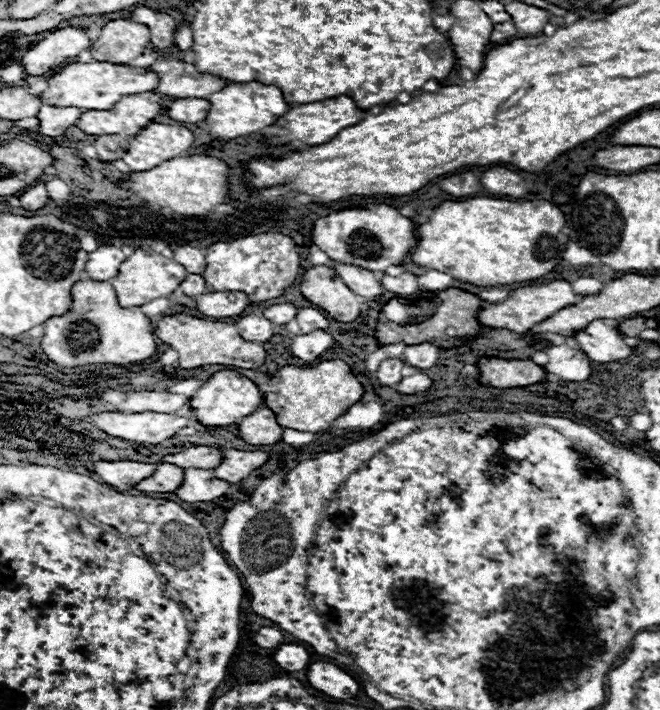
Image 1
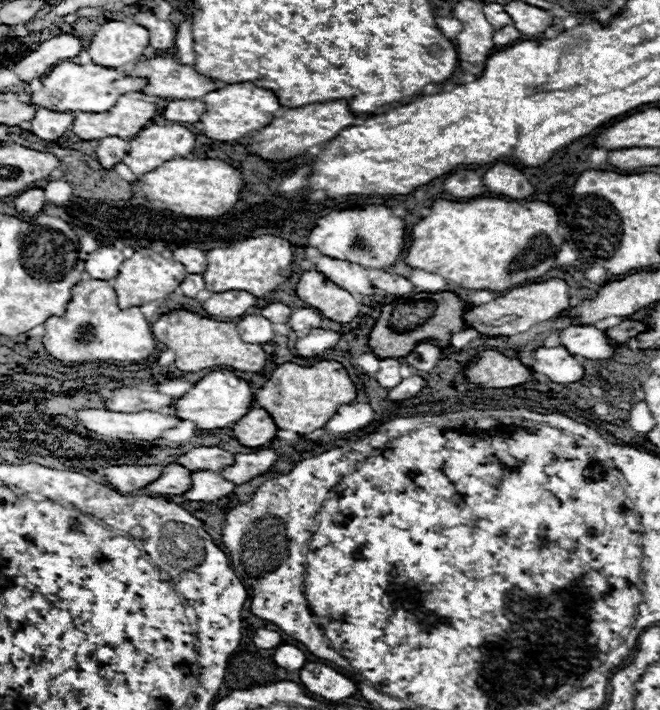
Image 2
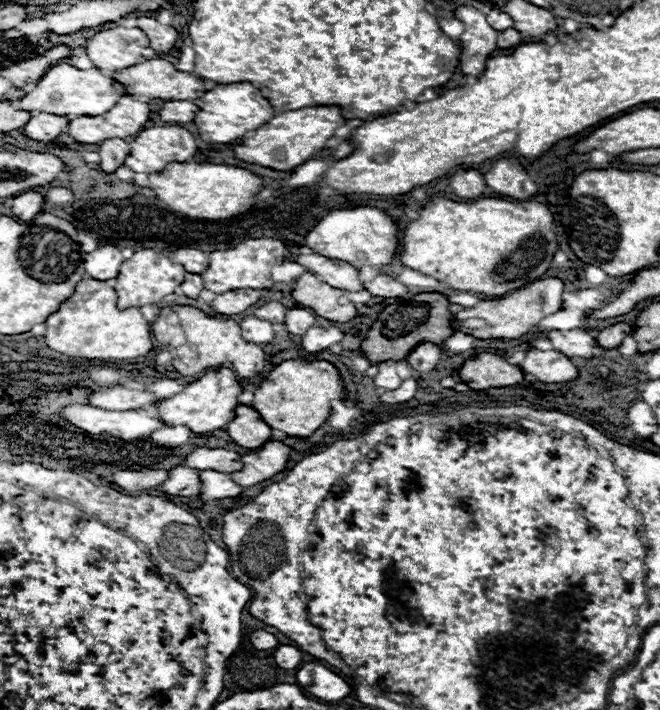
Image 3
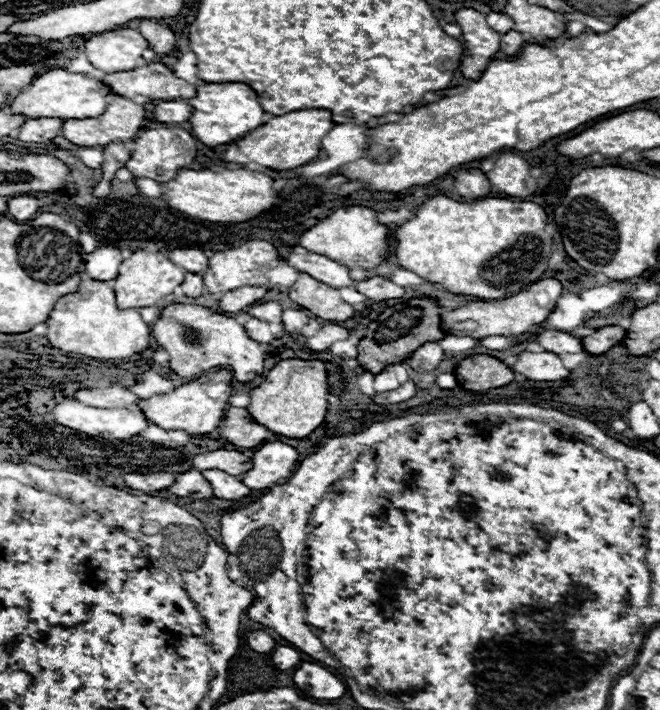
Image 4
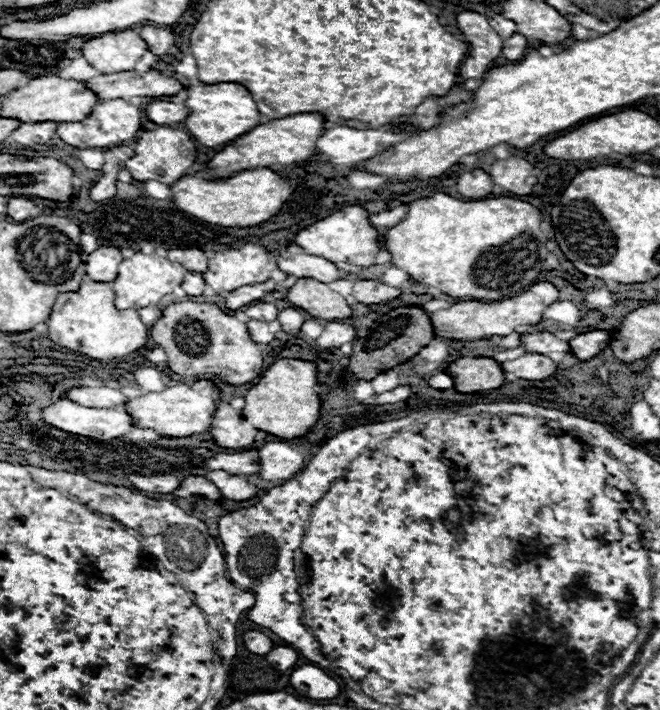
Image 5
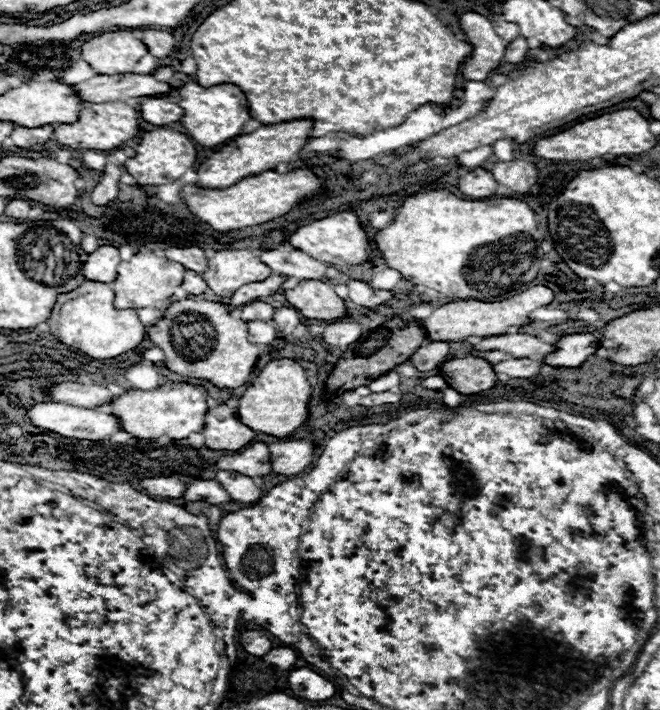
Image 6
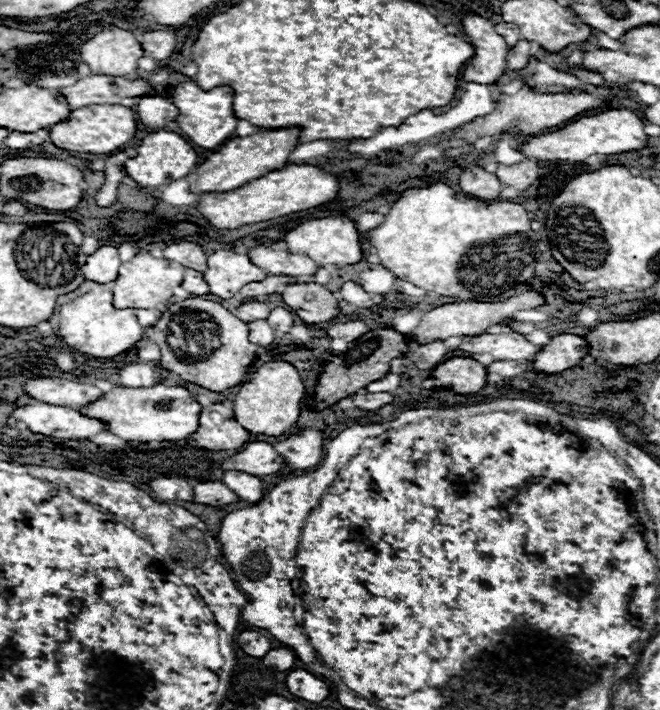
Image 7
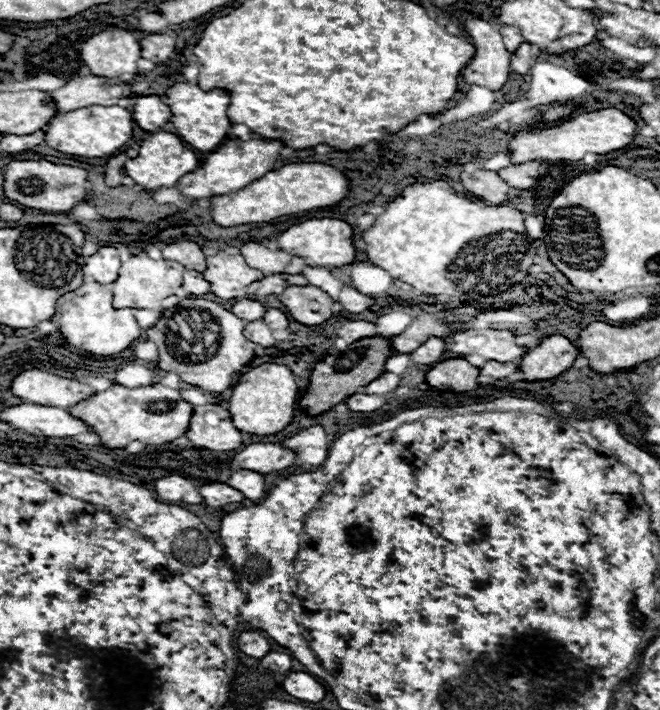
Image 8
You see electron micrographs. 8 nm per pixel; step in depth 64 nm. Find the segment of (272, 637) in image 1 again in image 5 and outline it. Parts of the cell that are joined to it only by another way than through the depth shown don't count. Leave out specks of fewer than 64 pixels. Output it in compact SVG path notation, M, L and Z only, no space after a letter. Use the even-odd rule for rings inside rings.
M258 630L246 632L242 638L244 638L244 646L246 646L252 654L264 656L264 654L268 654L268 652L274 648L272 640L270 640L264 632L258 632Z

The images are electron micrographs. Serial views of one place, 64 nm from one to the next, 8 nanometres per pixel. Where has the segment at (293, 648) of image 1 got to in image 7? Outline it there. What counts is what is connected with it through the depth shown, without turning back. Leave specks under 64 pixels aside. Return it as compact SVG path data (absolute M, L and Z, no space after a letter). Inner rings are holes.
M280 648L280 650L270 650L264 658L262 658L262 664L268 666L268 668L274 668L278 672L284 672L284 670L290 670L292 664L294 664L296 656L292 650L286 650L286 648Z

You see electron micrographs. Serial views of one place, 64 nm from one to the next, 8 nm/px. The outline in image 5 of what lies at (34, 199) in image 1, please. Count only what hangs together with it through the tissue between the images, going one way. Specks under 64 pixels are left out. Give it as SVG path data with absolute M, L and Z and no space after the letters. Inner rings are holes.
M10 198L8 202L8 216L14 218L16 222L22 222L22 220L28 220L30 218L30 210L34 208L32 200L28 198Z

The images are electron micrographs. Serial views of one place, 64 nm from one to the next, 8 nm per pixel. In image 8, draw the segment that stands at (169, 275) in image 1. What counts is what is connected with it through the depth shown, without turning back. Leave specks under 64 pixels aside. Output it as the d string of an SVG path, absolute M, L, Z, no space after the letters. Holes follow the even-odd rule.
M146 252L132 256L130 260L122 262L120 276L116 282L110 284L110 292L114 294L116 308L142 308L142 310L156 310L162 306L162 300L174 294L182 286L182 276L186 268L182 264L170 260L152 260Z

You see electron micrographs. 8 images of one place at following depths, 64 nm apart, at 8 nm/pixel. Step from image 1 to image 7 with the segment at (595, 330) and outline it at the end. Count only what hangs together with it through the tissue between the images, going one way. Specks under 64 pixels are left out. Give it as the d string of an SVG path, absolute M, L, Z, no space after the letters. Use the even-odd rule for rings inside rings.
M484 332L478 336L464 336L460 350L468 354L492 354L496 360L532 360L540 346L532 346L516 332Z

